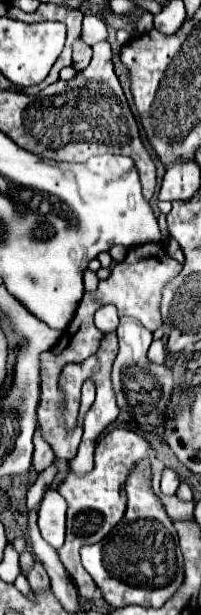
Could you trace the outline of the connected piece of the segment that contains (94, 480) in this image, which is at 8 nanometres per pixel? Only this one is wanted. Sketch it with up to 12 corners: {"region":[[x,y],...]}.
{"region":[[124,429],[98,439],[94,469],[58,485],[60,561],[84,599],[100,595],[84,545],[124,517],[126,475],[150,443]]}

